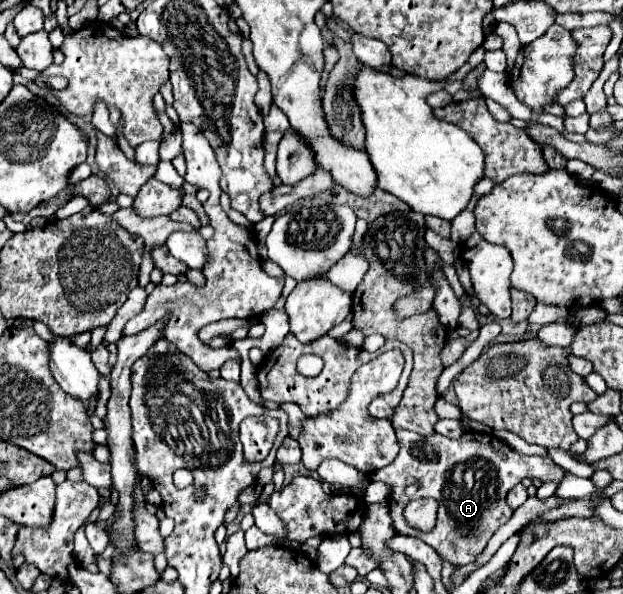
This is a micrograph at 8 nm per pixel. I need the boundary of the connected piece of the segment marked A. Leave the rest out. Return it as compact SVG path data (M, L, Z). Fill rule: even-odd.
M400 427L394 431L400 441L398 457L388 467L370 475L372 481L384 481L390 487L392 529L398 535L420 537L454 567L474 563L476 557L486 549L486 543L494 531L512 517L514 511L506 505L510 487L518 485L525 478L560 485L566 475L566 471L550 457L522 455L490 433L472 431L464 433L460 439L448 439L440 433L424 437ZM418 497L434 497L440 505L438 523L430 533L414 531L402 517L404 505Z

